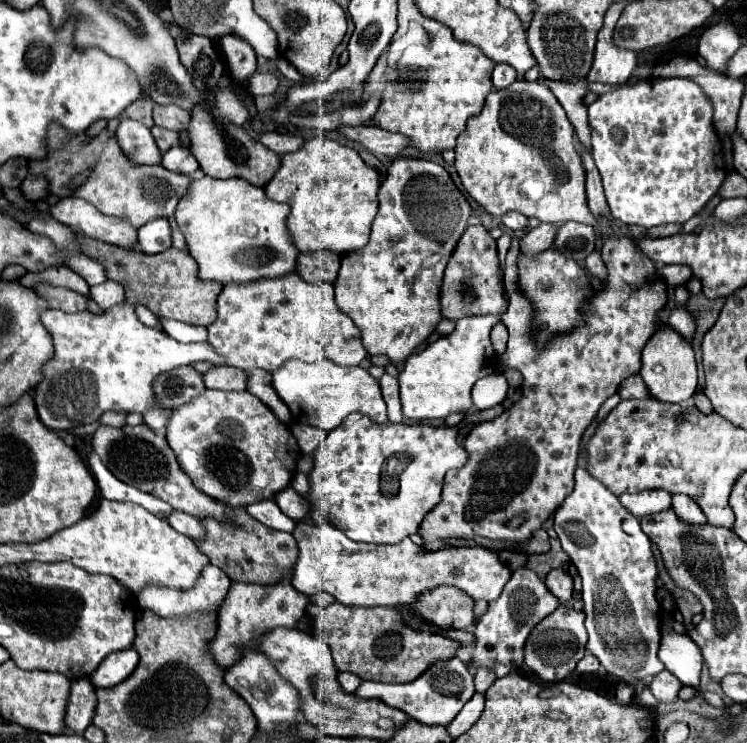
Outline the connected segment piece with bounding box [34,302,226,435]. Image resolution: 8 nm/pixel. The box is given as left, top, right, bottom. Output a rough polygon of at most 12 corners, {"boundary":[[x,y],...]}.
{"boundary":[[140,303],[40,319],[54,357],[34,387],[52,431],[138,411],[164,435],[154,377],[198,361]]}

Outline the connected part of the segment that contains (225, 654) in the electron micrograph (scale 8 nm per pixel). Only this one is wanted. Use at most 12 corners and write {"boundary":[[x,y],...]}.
{"boundary":[[234,581],[210,653],[234,665],[276,627],[298,629],[290,583]]}

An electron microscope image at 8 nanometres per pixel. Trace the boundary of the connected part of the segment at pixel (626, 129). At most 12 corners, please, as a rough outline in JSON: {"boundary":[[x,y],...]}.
{"boundary":[[696,83],[588,107],[612,217],[686,223],[726,175]]}

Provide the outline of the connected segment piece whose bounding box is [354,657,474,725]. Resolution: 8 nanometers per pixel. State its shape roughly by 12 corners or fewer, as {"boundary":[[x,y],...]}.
{"boundary":[[458,657],[412,683],[362,681],[354,695],[382,699],[422,725],[450,725],[472,699]]}

